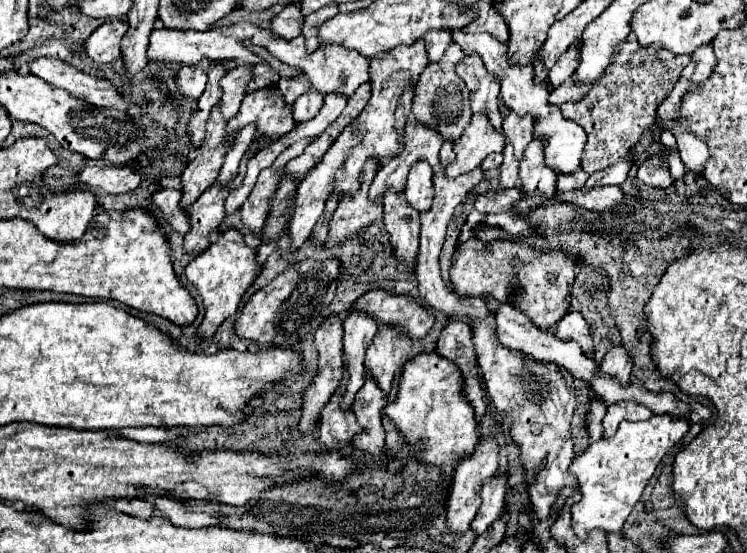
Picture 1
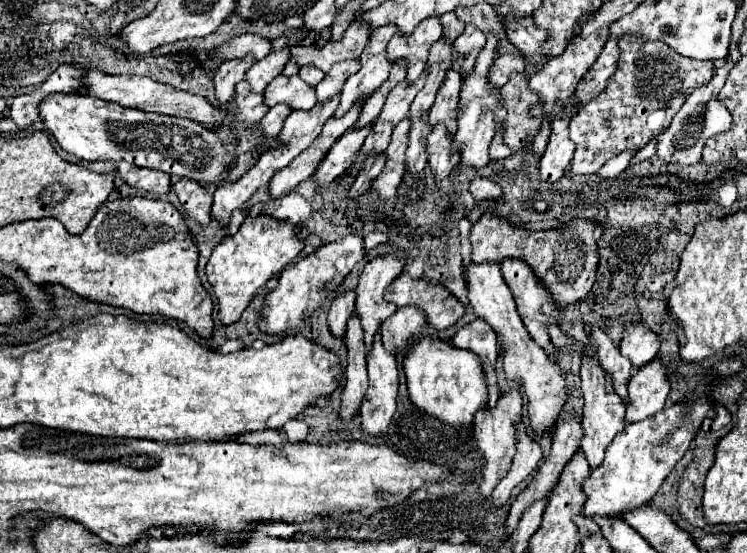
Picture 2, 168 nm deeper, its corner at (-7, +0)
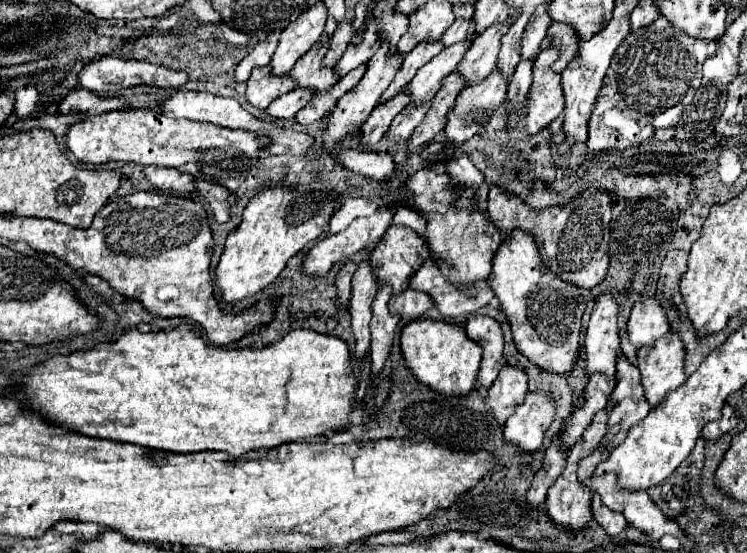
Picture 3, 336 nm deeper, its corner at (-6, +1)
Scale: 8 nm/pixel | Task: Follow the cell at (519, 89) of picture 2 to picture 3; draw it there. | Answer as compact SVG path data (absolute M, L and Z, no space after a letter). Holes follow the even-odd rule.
M556 46L542 50L534 62L534 84L530 88L530 106L526 114L528 134L536 134L554 122L564 110L564 92L560 86L560 74L550 66L558 58Z

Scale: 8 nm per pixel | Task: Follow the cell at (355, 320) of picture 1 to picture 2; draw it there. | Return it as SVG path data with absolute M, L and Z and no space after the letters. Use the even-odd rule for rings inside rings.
M385 255L385 257L377 257L377 259L369 261L359 277L355 313L361 319L367 355L373 347L373 337L379 331L381 323L397 311L397 307L393 303L385 303L383 291L403 271L403 267L405 267L403 261L399 261L391 255Z

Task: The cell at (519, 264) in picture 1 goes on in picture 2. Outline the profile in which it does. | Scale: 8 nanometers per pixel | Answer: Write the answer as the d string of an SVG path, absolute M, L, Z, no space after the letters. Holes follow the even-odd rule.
M483 215L469 233L471 241L471 261L475 263L503 263L505 259L519 259L525 261L535 277L549 289L553 303L559 309L567 305L575 305L577 301L585 299L595 283L595 269L597 269L597 243L593 239L595 225L583 219L569 221L553 231L525 231L509 225L507 221L499 219L497 215Z

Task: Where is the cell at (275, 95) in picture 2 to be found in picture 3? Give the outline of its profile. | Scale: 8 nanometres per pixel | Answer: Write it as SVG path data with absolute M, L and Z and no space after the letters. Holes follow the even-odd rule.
M330 38L316 42L290 70L290 76L298 82L300 88L312 86L316 92L328 92L340 80L336 78L336 74L332 74L334 66L330 68L322 64L328 50L330 50Z

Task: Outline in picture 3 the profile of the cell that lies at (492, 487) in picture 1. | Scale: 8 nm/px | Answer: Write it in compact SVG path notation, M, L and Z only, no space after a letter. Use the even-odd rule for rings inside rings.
M542 390L528 392L526 402L516 406L514 414L504 424L504 438L526 452L536 452L542 446L544 432L556 416L554 398Z

